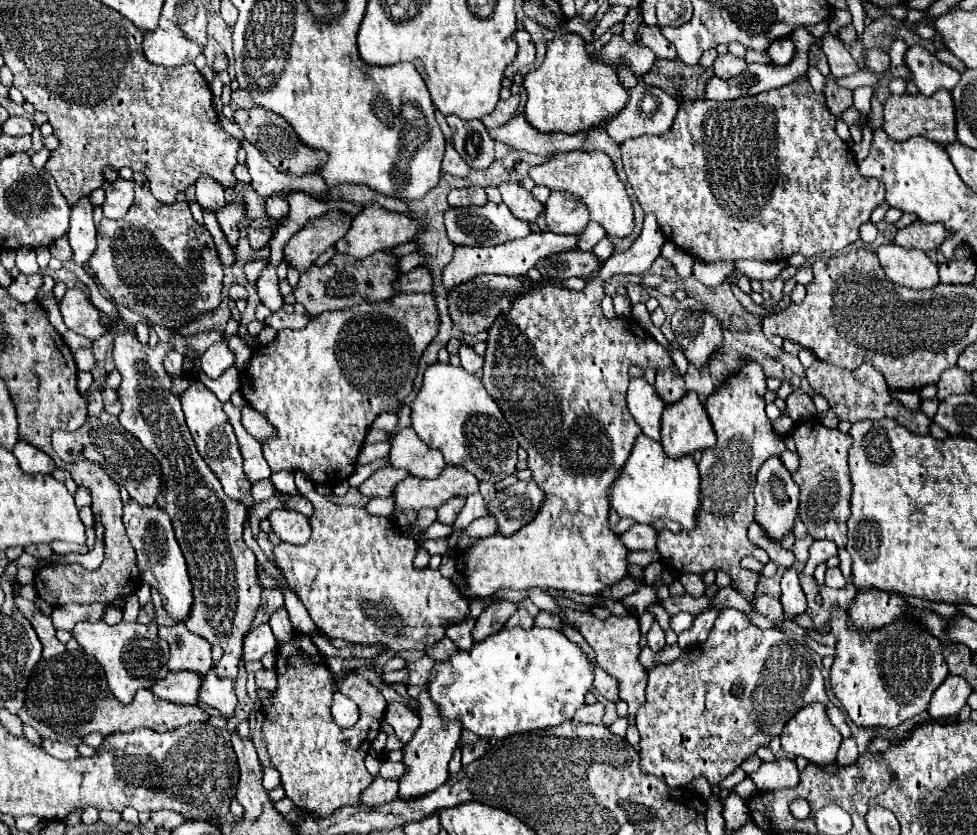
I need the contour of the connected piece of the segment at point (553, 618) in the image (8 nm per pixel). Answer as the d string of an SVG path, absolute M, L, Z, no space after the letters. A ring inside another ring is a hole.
M541 610L537 616L535 616L535 626L541 626L541 628L557 628L561 630L561 618L553 612L547 612L547 610Z

